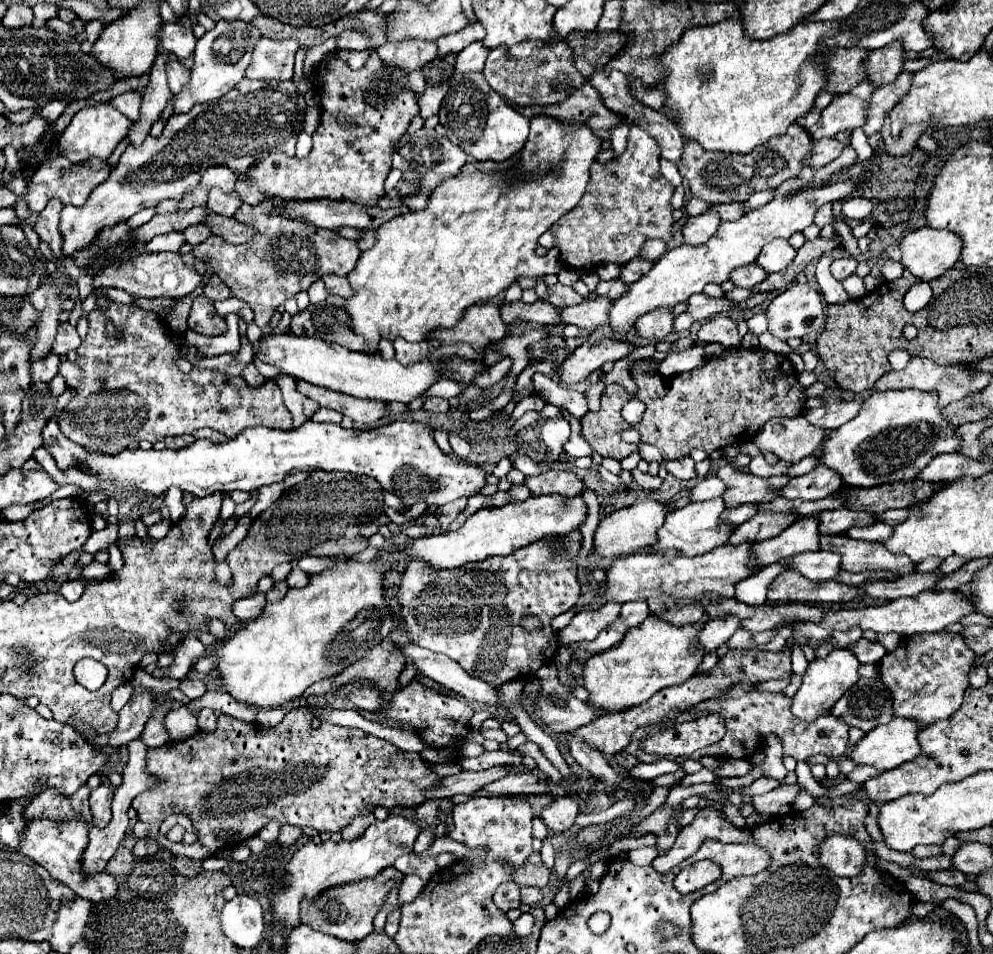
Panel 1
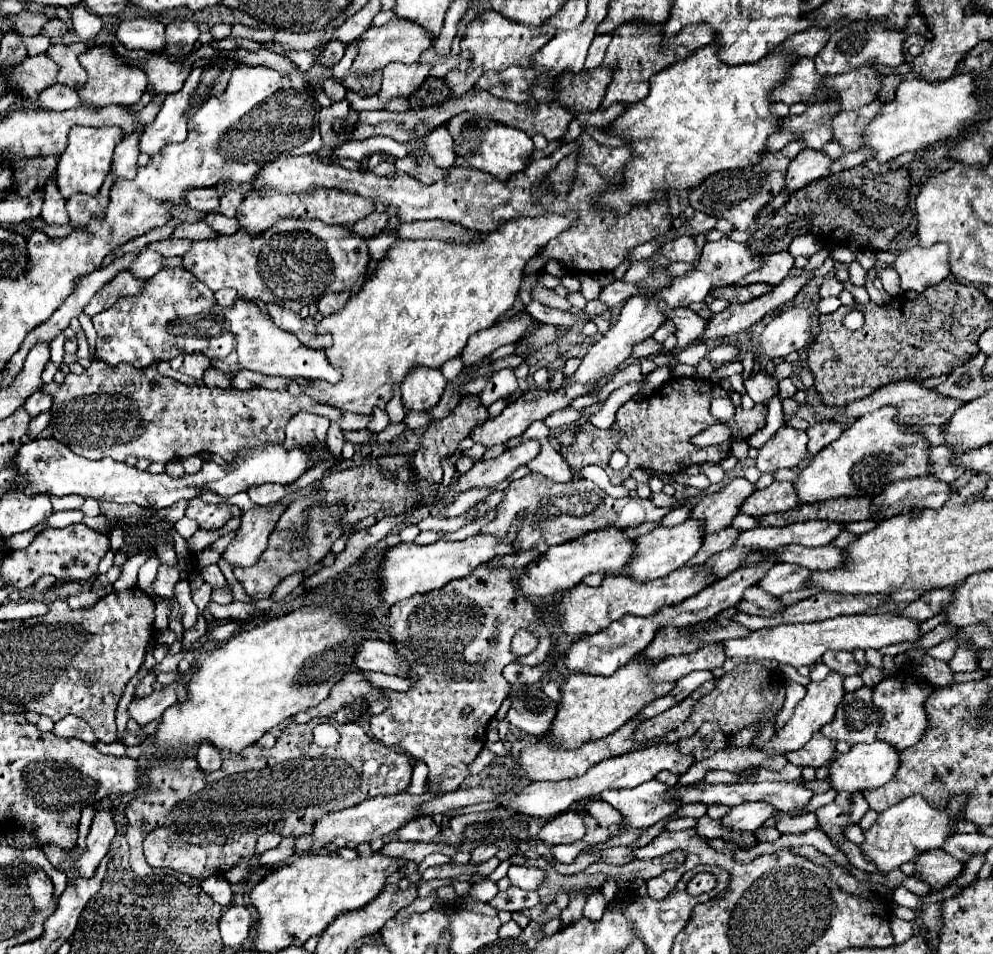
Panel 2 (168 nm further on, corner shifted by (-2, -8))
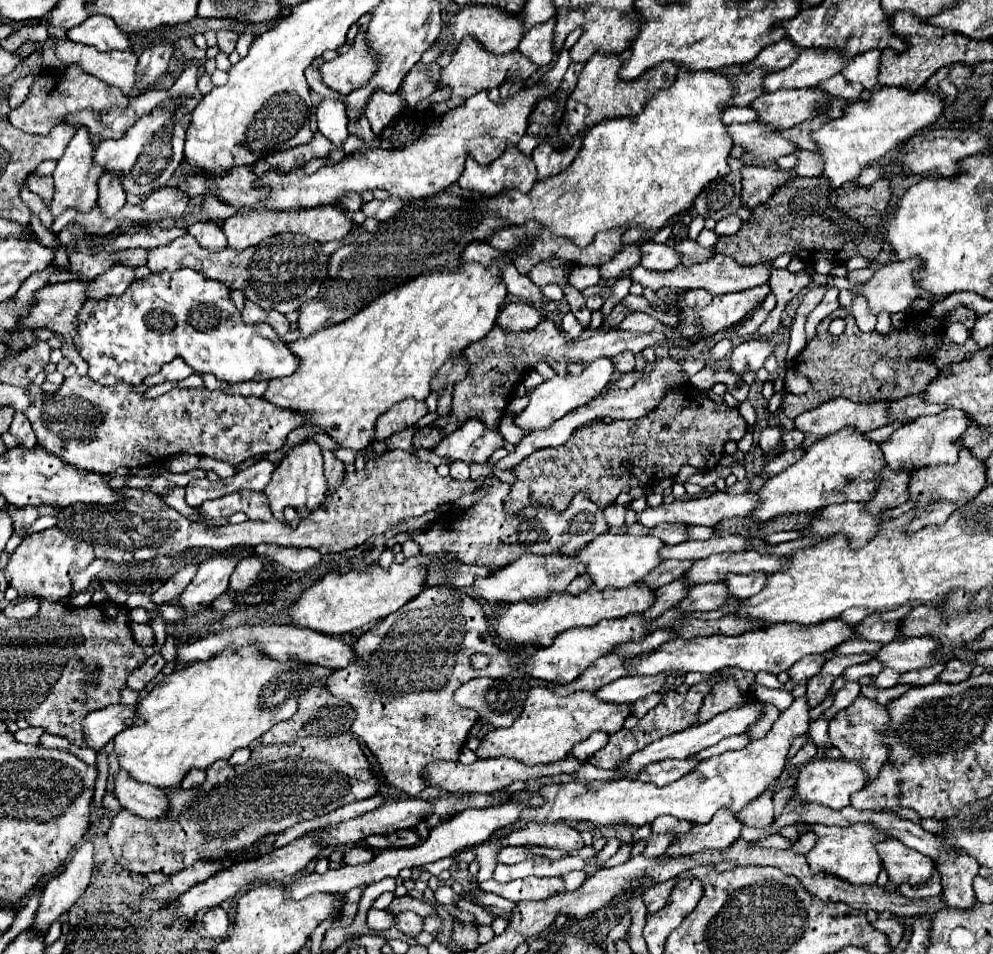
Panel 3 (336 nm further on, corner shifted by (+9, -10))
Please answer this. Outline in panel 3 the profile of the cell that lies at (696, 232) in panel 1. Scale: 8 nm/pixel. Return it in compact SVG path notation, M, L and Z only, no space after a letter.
M646 241L642 243L642 261L640 265L650 271L672 271L682 263L682 253L676 247L666 243Z

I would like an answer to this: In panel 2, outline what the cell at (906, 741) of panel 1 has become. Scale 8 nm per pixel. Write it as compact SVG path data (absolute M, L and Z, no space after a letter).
M875 741L875 743L861 743L853 745L849 753L839 755L831 765L829 765L829 783L837 793L863 793L867 789L877 789L885 785L897 771L899 767L899 751L895 751L891 745L885 741Z

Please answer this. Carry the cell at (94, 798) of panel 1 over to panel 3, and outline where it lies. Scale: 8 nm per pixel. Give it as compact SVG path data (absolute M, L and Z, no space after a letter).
M84 841L66 863L64 871L52 875L42 891L40 907L36 913L36 919L32 923L34 931L46 931L50 923L58 921L60 915L64 915L76 899L86 891L90 883L90 875L94 869L94 845L92 841Z

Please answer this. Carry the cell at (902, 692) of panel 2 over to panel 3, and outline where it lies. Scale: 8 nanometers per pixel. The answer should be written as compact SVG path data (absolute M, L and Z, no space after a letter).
M862 693L856 697L856 701L840 711L832 721L830 721L830 727L828 727L828 735L830 735L830 741L834 747L838 747L842 751L842 757L848 757L852 761L858 761L862 763L862 767L866 769L866 773L870 775L870 779L874 779L880 771L880 767L884 765L884 761L888 759L888 745L884 745L882 741L882 733L886 731L890 723L890 713L888 713L888 707L886 705L880 705L868 697L864 697Z

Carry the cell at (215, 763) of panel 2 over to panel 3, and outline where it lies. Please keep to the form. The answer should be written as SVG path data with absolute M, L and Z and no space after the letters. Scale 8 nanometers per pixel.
M192 769L186 773L186 777L182 779L182 789L190 789L190 787L198 787L198 783L202 783L206 779L206 771L202 769Z

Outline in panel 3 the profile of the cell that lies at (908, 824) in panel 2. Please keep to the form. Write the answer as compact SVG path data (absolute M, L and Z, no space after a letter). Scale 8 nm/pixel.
M854 823L850 827L812 825L808 830L814 831L818 835L818 843L816 847L806 855L808 857L808 865L814 873L824 871L828 875L836 875L842 877L844 881L852 883L852 885L862 885L862 883L876 883L878 873L882 871L882 861L880 855L876 851L876 845L880 841L892 839L890 835L882 835L878 829L874 829L876 825L870 823Z

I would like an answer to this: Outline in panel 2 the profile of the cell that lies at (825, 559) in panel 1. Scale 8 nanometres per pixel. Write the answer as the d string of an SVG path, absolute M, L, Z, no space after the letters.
M775 563L757 585L769 595L781 597L783 593L789 593L789 591L807 589L809 577L811 577L811 571L805 567L789 565L789 563Z

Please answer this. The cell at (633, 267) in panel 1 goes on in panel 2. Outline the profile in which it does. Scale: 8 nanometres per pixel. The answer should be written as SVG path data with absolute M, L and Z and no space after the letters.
M615 281L607 287L601 289L601 295L599 295L599 301L605 303L607 307L615 307L617 303L621 301L627 301L629 297L633 297L637 293L637 285L631 285L631 283L623 283L623 281Z

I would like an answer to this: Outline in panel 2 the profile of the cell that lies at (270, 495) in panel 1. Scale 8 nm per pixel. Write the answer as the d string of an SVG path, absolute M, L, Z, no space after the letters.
M203 489L201 499L209 504L227 503L237 505L243 509L243 519L241 519L241 527L239 527L239 533L235 535L235 539L229 543L229 547L223 551L223 559L231 565L231 569L235 567L251 567L259 561L261 553L265 551L267 547L267 539L271 535L271 531L275 529L275 523L279 521L281 513L285 511L285 503L275 503L275 505L267 505L267 507L259 507L259 505L253 505L249 501L249 495L247 493L238 493L229 498L222 498L208 489Z

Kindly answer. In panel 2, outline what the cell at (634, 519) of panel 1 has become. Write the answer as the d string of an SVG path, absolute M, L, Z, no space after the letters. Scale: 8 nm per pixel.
M619 529L593 531L575 541L567 541L567 543L549 547L537 561L533 561L533 565L527 565L525 573L521 573L517 577L517 583L519 583L521 591L529 597L547 597L557 591L571 589L573 585L581 583L581 579L589 573L605 571L609 575L611 573L619 575L621 567L625 567L629 557L633 557L633 547L635 547L635 543Z

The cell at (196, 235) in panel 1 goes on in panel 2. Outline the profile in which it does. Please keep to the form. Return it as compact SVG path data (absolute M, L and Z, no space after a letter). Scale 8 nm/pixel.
M163 239L157 243L149 243L147 247L155 253L161 253L163 257L181 257L185 251L189 251L191 241L189 239Z

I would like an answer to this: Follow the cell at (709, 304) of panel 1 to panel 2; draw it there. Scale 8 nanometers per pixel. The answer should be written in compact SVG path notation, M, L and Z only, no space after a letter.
M665 309L665 311L667 311L665 317L669 321L673 321L677 327L677 333L675 333L677 345L673 351L689 347L691 341L697 341L697 337L705 331L707 321L703 317L699 317L695 311L691 311L691 309Z

